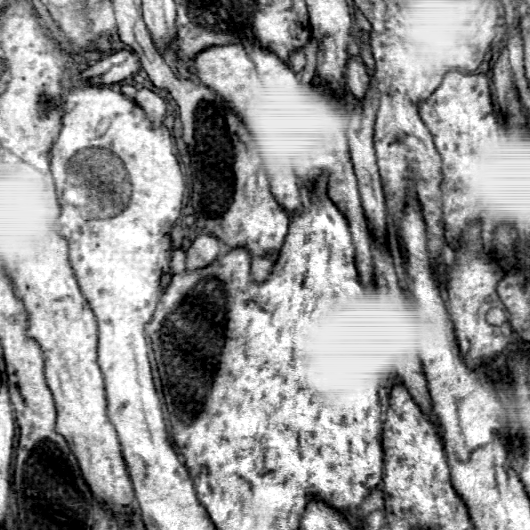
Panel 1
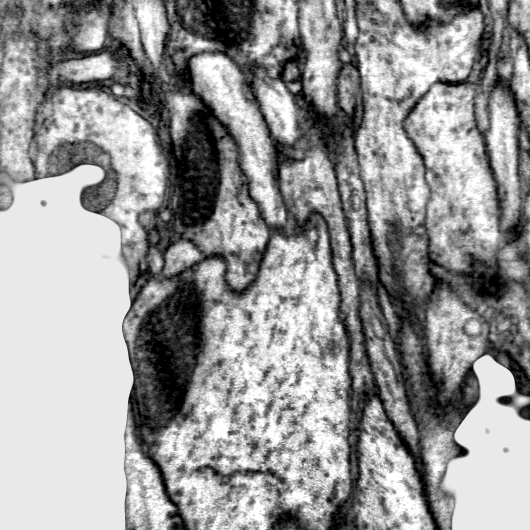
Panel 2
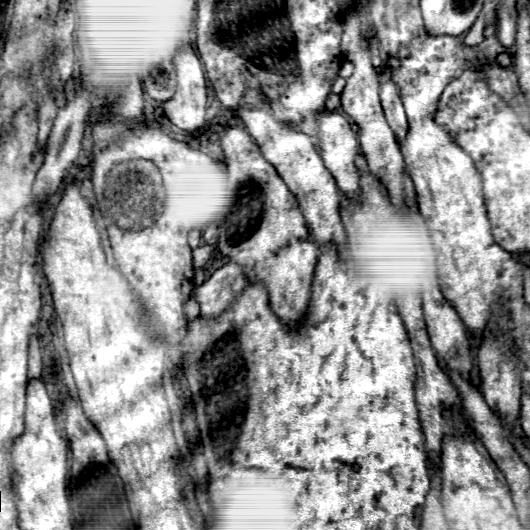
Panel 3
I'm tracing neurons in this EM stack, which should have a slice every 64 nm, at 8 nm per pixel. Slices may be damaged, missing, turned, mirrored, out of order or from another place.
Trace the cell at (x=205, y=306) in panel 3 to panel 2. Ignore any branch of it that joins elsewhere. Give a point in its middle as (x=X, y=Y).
(x=183, y=254)

